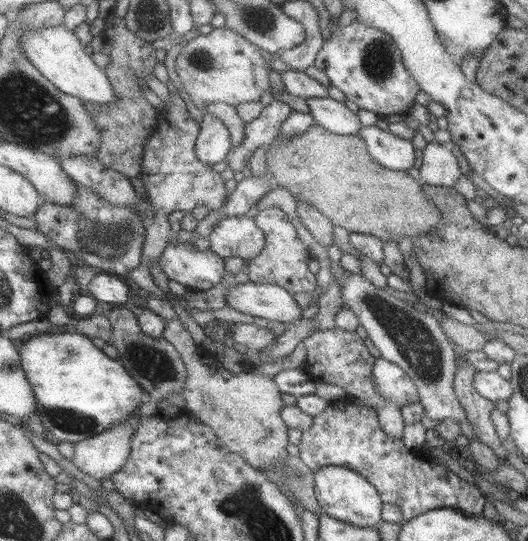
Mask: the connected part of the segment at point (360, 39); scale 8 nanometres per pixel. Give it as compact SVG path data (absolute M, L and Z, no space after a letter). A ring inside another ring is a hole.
M353 21L332 30L329 38L323 41L312 65L325 73L331 86L338 88L345 99L377 116L409 114L413 97L420 92L418 84L405 70L399 49L390 36L376 28L363 26L360 22Z

